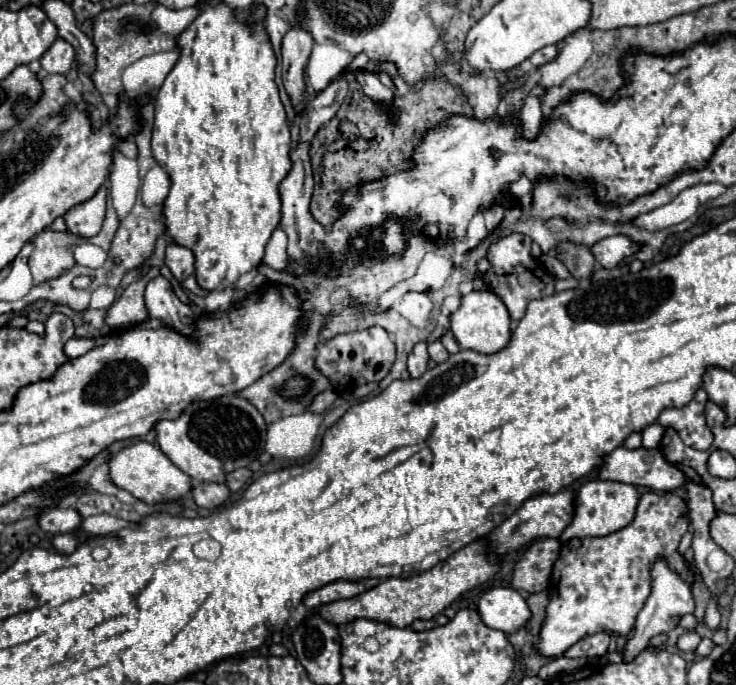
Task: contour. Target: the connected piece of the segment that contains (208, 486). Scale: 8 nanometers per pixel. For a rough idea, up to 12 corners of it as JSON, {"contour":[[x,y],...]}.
{"contour":[[200,483],[192,489],[198,507],[216,509],[230,491],[222,483]]}

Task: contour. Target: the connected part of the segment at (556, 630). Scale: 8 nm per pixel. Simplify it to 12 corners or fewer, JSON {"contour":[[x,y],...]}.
{"contour":[[644,493],[628,527],[564,543],[534,651],[628,635],[686,503]]}

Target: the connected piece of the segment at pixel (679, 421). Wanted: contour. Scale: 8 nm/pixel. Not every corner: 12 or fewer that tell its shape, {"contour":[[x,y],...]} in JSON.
{"contour":[[706,391],[684,407],[664,409],[658,423],[674,427],[688,447],[706,451],[712,431],[704,419]]}

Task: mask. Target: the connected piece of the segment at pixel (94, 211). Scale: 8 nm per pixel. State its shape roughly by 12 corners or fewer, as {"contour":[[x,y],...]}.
{"contour":[[106,187],[64,215],[66,229],[90,239],[100,231]]}

